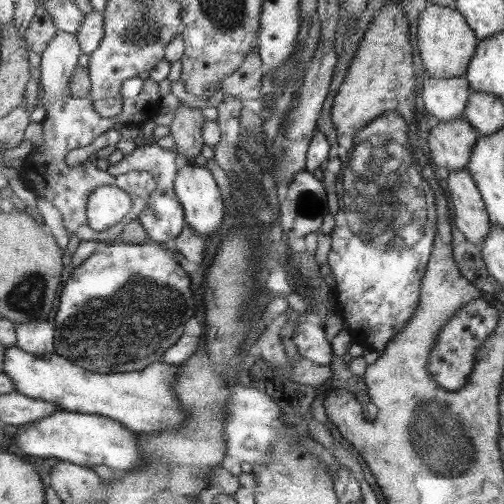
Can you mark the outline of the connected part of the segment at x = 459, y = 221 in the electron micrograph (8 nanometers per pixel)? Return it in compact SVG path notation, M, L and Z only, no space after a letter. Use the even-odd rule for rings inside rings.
M466 170L451 171L447 175L447 194L453 206L455 226L467 241L480 246L492 224L476 182Z

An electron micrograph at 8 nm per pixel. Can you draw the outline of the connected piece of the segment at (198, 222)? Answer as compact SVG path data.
M179 164L172 185L184 209L184 224L202 239L213 236L223 220L223 202L205 165Z

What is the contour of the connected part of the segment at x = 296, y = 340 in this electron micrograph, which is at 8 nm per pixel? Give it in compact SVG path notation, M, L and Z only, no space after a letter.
M298 321L290 338L297 347L297 353L301 358L319 364L318 366L330 364L332 348L319 325Z

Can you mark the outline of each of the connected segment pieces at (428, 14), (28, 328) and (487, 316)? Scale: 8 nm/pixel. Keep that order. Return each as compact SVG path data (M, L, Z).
M427 3L425 10L417 21L417 50L419 50L421 64L425 69L425 76L433 79L449 79L463 77L468 70L469 61L475 55L478 40L469 28L464 16L455 8L446 8L437 4Z
M37 320L18 325L18 348L34 356L56 353L55 324L49 320Z
M485 296L473 299L464 307L457 309L435 335L433 349L428 356L428 376L440 388L449 391L457 391L464 387L472 374L480 346L489 339L489 334L497 326L497 320L499 320L497 309L491 304L491 299Z

